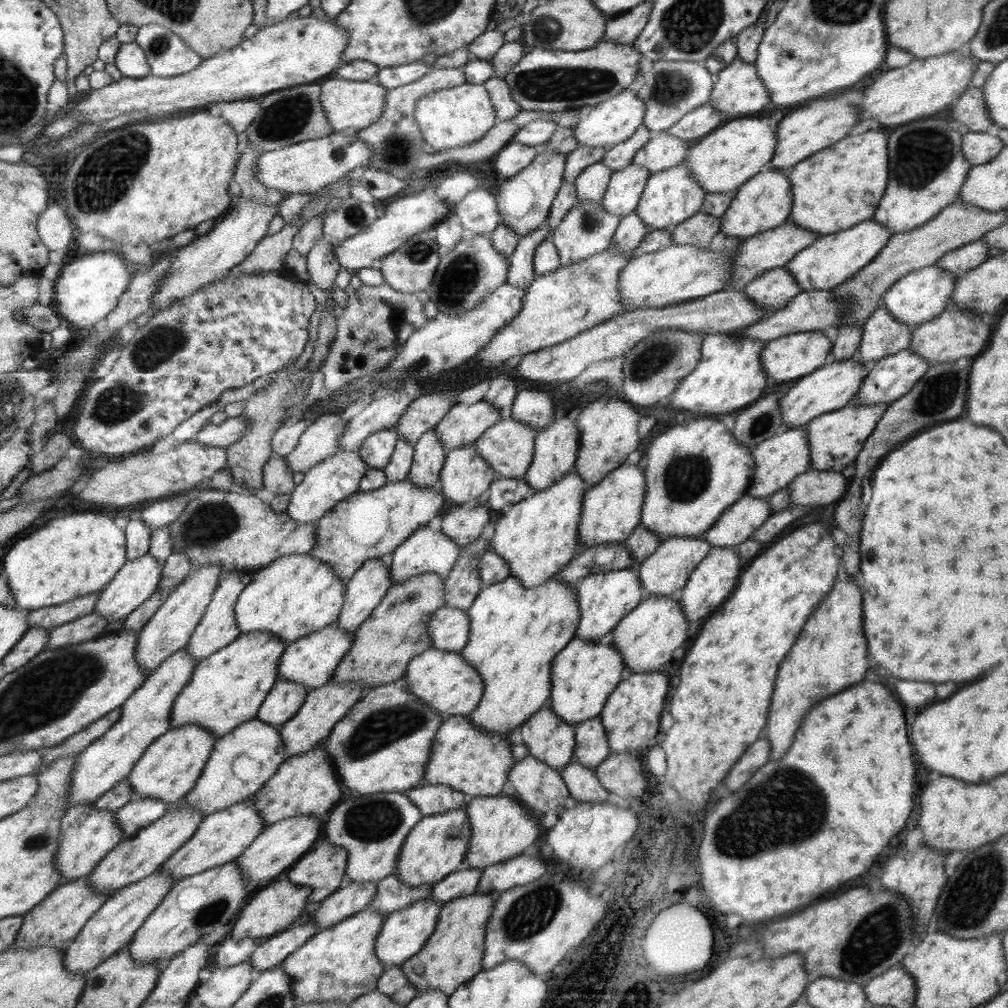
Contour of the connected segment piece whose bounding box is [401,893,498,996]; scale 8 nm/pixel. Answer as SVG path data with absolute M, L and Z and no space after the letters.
M473 893L442 905L434 932L426 944L401 964L402 972L417 988L418 993L438 989L450 996L463 982L468 982L483 970L486 925L497 896L494 893Z

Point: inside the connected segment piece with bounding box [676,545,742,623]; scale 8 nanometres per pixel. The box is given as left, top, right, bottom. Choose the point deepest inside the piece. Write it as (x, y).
(714, 578)

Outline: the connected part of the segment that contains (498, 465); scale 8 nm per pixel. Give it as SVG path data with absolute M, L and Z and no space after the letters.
M509 415L496 422L482 433L473 443L477 454L492 467L499 478L523 478L533 459L535 438L538 434L534 427L514 421Z

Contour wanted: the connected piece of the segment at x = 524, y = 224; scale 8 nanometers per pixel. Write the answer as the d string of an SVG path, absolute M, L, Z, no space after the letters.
M550 141L539 149L530 165L515 176L508 177L500 186L495 198L501 224L492 231L491 241L495 249L506 258L509 258L512 251L517 248L520 236L534 232L538 226L547 221L552 202L563 183L565 162L566 155L558 153L554 149L553 141Z

